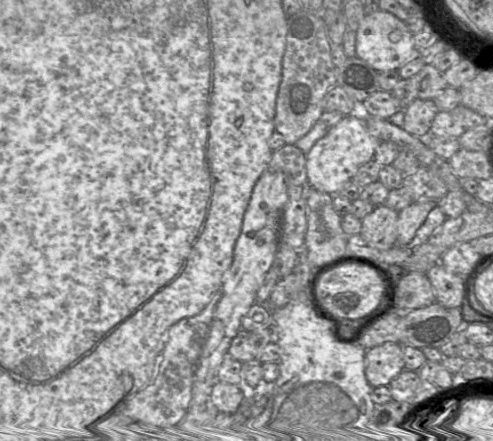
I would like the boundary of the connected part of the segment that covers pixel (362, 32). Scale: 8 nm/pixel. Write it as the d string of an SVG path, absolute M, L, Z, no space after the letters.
M377 7L369 10L359 21L355 34L355 56L366 61L377 71L397 70L408 61L419 57L414 34L406 22Z

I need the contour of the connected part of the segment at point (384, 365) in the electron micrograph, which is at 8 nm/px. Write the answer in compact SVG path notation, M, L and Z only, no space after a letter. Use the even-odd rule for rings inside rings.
M385 343L367 349L365 376L373 388L388 386L404 370L403 347L398 343Z

